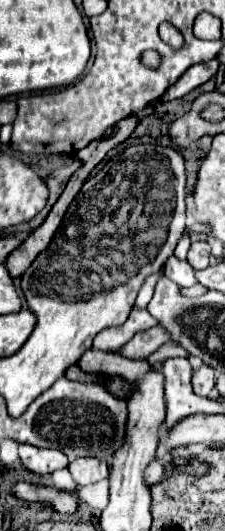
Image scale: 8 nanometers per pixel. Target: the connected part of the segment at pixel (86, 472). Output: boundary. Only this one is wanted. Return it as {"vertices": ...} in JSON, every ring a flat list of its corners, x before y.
{"vertices":[[75,458,69,464,69,472,79,486,95,484,95,482,107,478,107,474,109,474,105,460,87,460,87,458]]}

